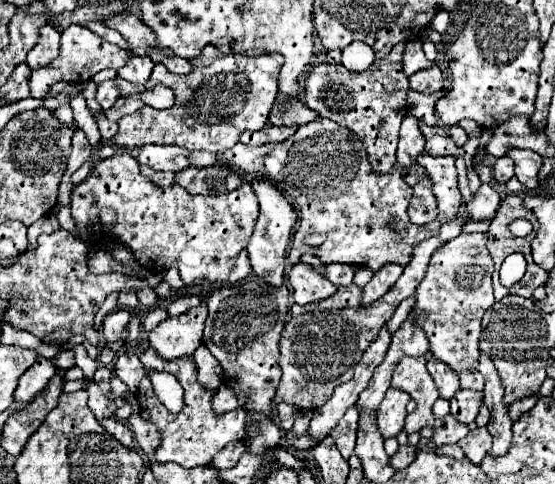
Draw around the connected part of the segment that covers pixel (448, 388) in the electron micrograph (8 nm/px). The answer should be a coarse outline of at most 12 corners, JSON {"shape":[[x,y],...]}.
{"shape":[[429,352],[427,370],[437,384],[439,398],[451,400],[459,390],[459,376]]}

